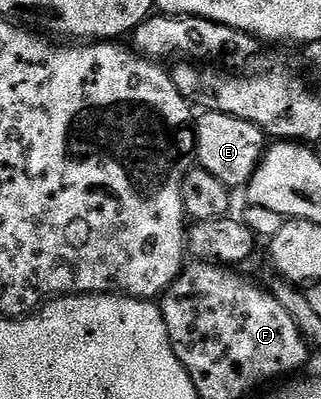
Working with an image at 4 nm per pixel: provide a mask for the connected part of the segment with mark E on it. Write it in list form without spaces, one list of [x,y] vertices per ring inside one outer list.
[[[204,110],[195,117],[194,135],[196,137],[196,159],[201,169],[224,183],[229,190],[236,190],[236,188],[240,190],[251,183],[252,176],[266,151],[264,131],[254,126],[254,122],[234,118],[225,112]]]

